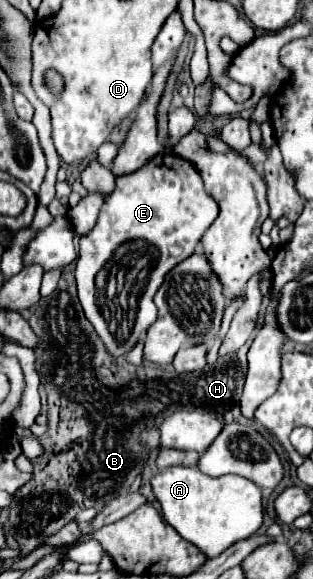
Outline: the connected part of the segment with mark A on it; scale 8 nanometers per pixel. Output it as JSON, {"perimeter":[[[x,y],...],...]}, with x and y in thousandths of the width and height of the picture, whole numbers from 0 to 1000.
{"perimeter":[[[540,807],[482,824],[482,841],[527,900],[559,910],[585,931],[629,941],[661,962],[700,959],[744,938],[802,927],[834,910],[834,848],[783,824],[668,824],[629,807]]]}

